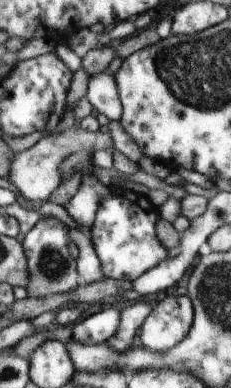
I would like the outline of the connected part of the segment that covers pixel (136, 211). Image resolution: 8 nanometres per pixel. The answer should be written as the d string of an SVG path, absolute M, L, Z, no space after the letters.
M109 186L110 191L97 204L89 239L104 278L134 281L146 269L154 267L160 259L169 257L166 249L154 237L154 219L158 217L146 197L130 193L121 187Z

